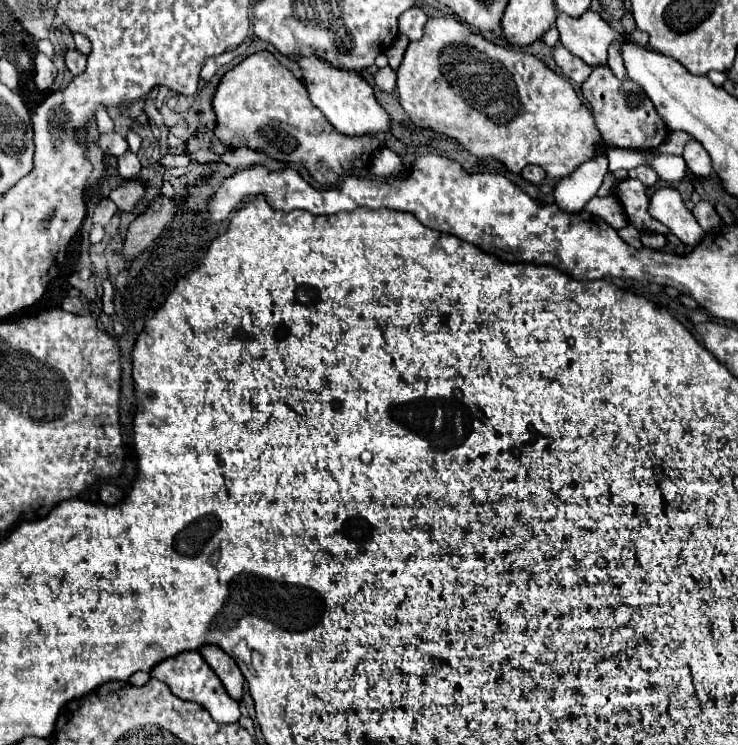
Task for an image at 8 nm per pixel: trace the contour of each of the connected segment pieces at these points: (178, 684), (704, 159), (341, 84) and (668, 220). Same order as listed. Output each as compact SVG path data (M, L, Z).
M182 651L174 657L168 657L168 659L160 661L150 671L150 675L154 679L160 679L162 683L166 683L176 697L202 705L216 723L236 723L240 719L240 705L226 693L222 681L218 679L218 675L210 669L210 665L202 659L202 655L198 651Z
M690 139L684 147L684 161L688 165L688 169L698 175L698 177L708 177L712 173L712 159L708 155L708 151L704 151L704 147L696 141Z
M316 57L300 59L298 61L304 71L306 89L310 93L310 99L320 111L326 115L326 119L332 123L336 131L340 131L346 137L362 137L362 135L376 135L390 131L392 117L386 113L386 109L376 101L372 87L358 75L356 71L340 71L334 67L328 67L328 63L318 61Z
M660 187L650 197L650 215L664 223L682 243L698 245L704 237L702 227L686 209L680 193L672 187Z

